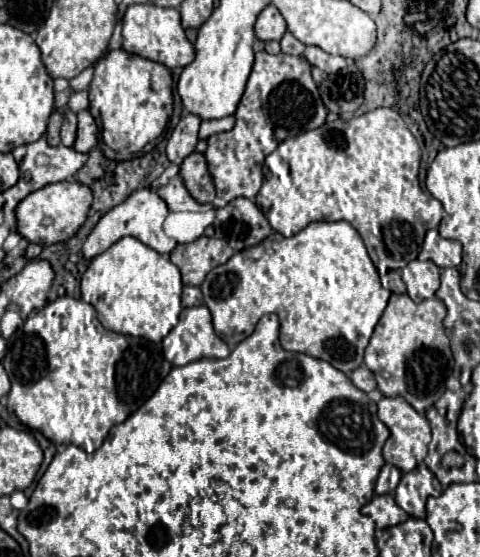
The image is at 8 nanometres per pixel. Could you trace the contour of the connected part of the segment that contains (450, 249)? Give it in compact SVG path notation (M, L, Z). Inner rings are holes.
M437 229L429 230L425 235L418 259L434 261L442 269L458 267L462 261L462 243L452 239L442 239Z

